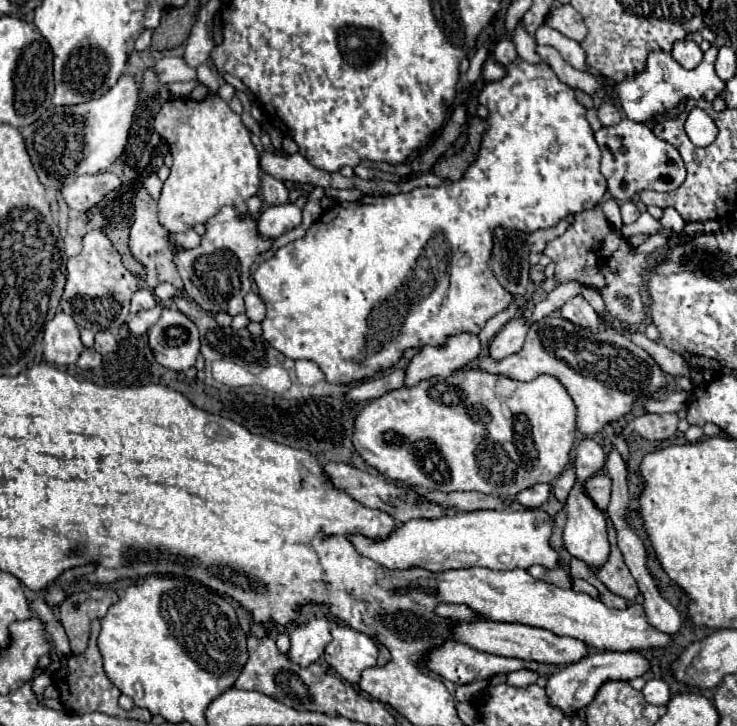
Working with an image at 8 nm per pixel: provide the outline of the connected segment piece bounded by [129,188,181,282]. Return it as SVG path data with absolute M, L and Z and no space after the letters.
M145 188L137 192L135 198L135 212L133 212L133 226L129 234L129 250L137 262L145 266L145 282L181 282L177 268L173 266L173 252L165 240L167 230L157 222L157 202L149 196Z

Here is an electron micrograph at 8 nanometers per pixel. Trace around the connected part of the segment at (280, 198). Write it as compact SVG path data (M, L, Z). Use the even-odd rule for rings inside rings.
M269 174L261 176L261 198L267 206L275 204L287 204L289 202L289 190L283 182L277 182L275 178L269 178Z

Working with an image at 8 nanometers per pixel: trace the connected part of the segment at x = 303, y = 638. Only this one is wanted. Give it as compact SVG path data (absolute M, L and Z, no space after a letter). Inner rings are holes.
M325 616L311 618L305 626L297 626L291 634L291 648L287 652L287 658L299 666L311 666L319 660L325 646L329 644L331 632L329 632L329 620Z

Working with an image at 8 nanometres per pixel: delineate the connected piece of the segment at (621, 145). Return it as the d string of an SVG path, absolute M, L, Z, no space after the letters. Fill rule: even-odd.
M623 118L617 126L597 130L595 140L601 148L601 174L607 178L607 190L617 202L627 202L641 190L671 192L685 180L685 166L677 148L659 140L647 124Z

